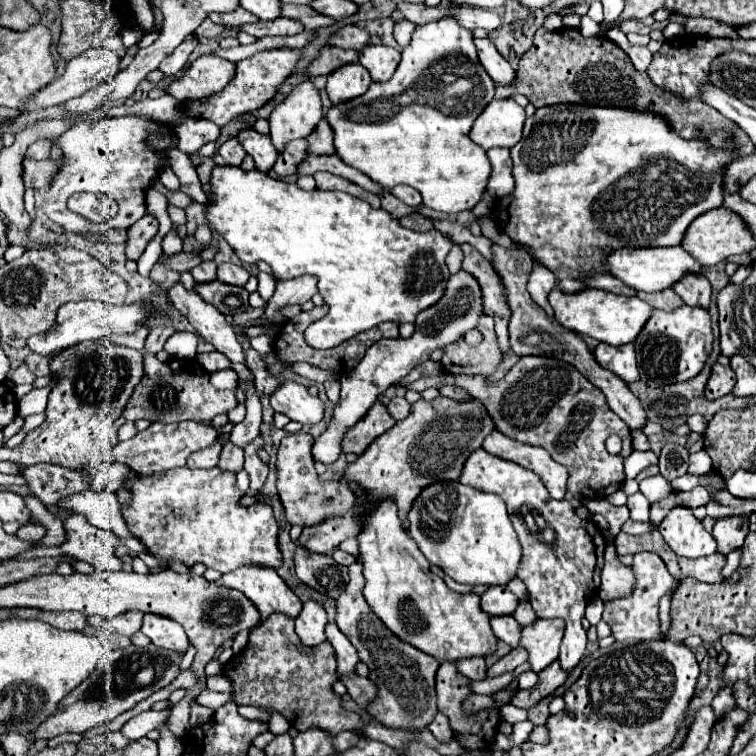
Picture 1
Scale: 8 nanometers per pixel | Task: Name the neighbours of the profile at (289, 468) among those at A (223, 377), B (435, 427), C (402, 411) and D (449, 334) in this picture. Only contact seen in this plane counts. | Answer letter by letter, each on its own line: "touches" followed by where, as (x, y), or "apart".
A: apart
B: touches (331, 516)
C: apart
D: touches (311, 451)

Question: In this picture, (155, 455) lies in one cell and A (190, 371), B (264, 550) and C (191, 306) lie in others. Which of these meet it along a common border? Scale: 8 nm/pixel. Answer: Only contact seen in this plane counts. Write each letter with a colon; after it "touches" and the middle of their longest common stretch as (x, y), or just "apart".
A: touches (175, 422)
B: touches (156, 472)
C: apart

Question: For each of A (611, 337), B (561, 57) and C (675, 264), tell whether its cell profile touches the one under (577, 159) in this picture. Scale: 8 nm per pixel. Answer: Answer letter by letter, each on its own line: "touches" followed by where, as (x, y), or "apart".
A: touches (569, 293)
B: touches (656, 113)
C: touches (635, 247)

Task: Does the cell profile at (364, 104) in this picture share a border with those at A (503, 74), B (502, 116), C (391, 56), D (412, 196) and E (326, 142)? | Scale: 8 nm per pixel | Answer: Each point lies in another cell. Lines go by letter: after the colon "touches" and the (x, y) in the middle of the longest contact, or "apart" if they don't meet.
A: touches (476, 50)
B: touches (472, 138)
C: touches (393, 73)
D: touches (412, 187)
E: touches (333, 134)

